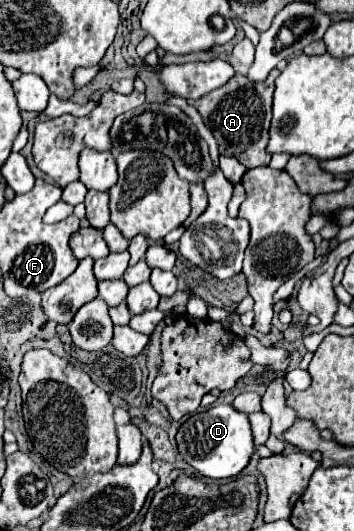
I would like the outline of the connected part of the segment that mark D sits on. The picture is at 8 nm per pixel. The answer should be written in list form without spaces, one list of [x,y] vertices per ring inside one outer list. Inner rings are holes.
[[[220,404],[206,412],[192,414],[180,426],[176,434],[176,442],[178,442],[178,452],[182,454],[182,458],[194,470],[198,470],[202,476],[208,476],[208,478],[236,476],[248,464],[254,452],[248,416],[234,410],[230,404]]]

